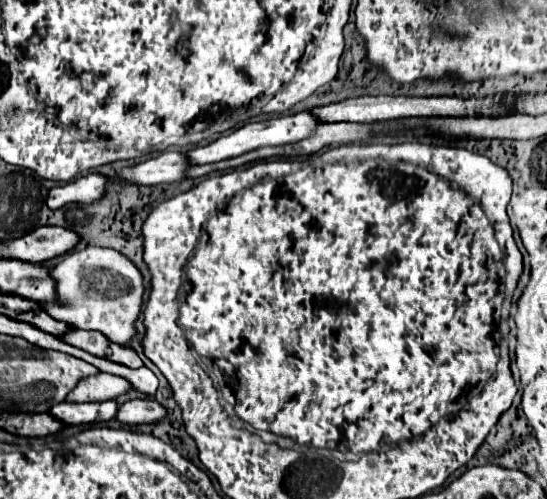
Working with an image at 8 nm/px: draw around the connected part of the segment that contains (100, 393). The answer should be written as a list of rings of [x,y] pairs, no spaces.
[[[91,374],[81,378],[67,396],[67,402],[105,402],[115,400],[119,394],[129,392],[131,386],[123,378],[115,378],[111,374]]]

